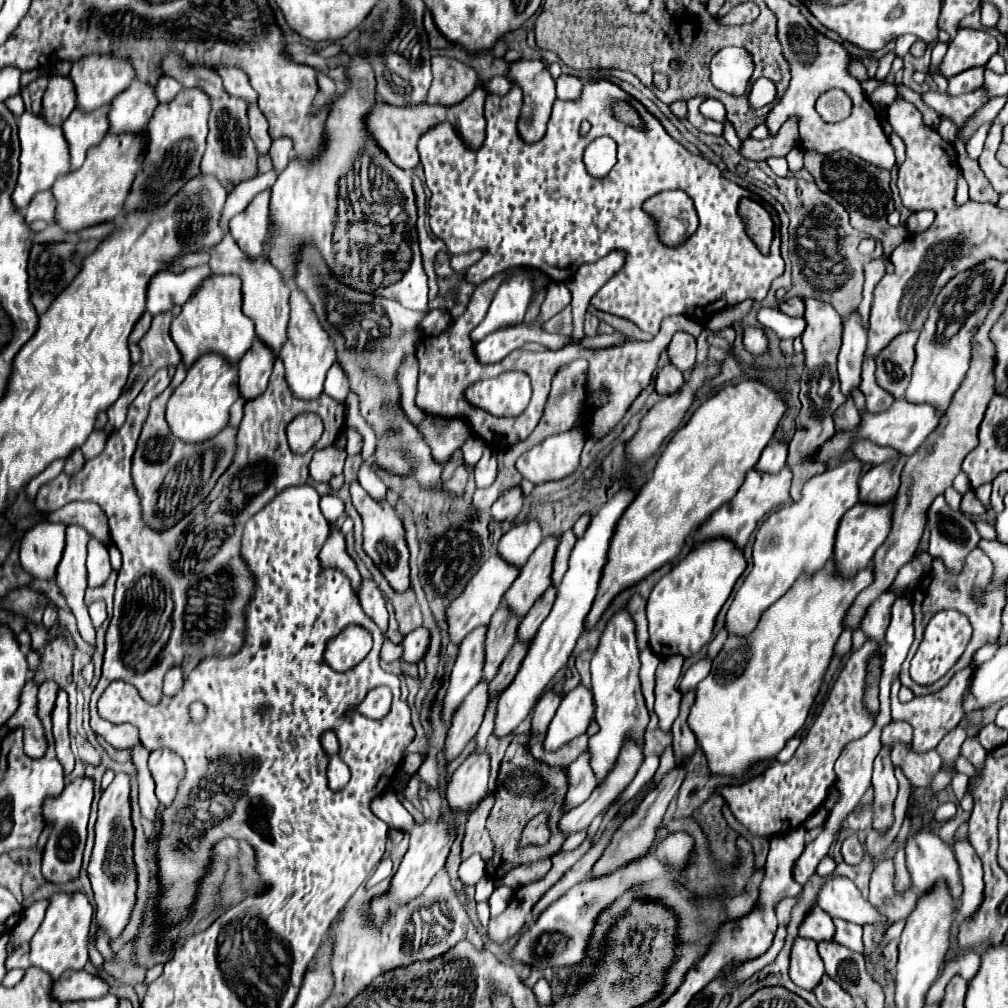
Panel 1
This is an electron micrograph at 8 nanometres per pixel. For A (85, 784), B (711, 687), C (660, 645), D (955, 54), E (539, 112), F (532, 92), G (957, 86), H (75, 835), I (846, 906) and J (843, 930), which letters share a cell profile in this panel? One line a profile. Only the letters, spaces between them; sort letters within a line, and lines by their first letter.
A H
B
C
D
E F
G
I
J

